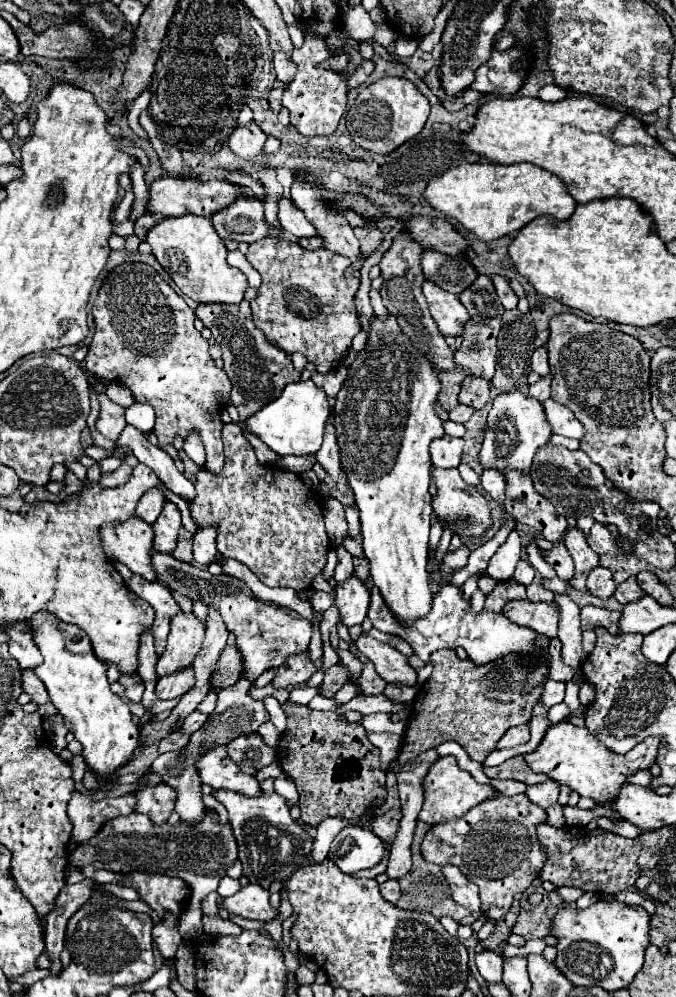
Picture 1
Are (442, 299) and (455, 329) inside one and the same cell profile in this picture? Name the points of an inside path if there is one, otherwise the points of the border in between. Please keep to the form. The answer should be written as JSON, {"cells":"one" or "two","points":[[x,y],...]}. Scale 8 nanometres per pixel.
{"cells":"one","points":[[450,314]]}

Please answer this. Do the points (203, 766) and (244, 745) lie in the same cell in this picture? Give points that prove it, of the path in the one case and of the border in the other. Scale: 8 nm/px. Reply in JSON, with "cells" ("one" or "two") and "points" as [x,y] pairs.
{"cells":"two","points":[[225,745],[228,757],[236,763],[240,771],[256,776]]}

